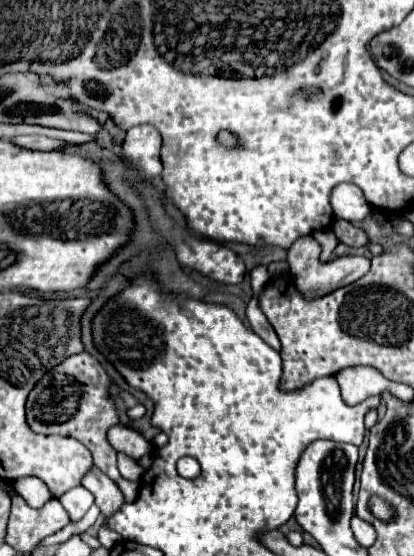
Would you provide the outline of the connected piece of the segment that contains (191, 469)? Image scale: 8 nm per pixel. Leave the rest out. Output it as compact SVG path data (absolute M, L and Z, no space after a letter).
M181 458L177 462L177 472L183 476L183 478L195 478L199 474L199 462L195 458Z

